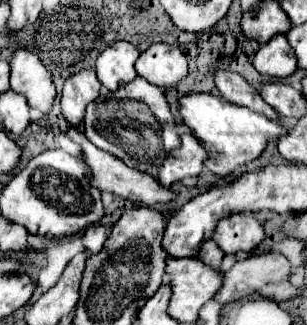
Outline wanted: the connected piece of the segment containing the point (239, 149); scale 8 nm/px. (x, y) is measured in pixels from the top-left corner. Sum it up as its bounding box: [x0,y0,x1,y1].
[180,93,288,177]

